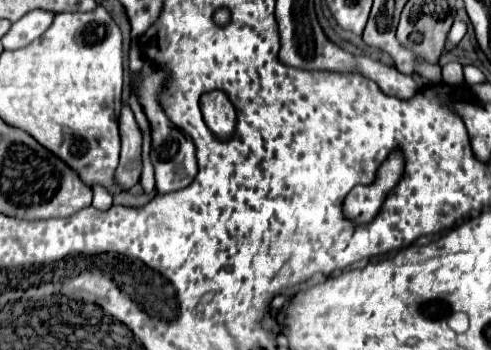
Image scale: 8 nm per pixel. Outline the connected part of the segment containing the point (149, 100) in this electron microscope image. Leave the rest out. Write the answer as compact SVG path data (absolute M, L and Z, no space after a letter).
M163 67L153 69L151 75L143 77L137 85L137 93L139 93L139 101L143 105L143 111L147 115L147 119L151 121L151 137L153 137L153 147L151 147L151 163L155 167L155 181L157 181L157 191L159 193L171 193L177 189L187 187L193 177L197 175L197 161L195 161L195 145L191 141L191 137L183 133L183 129L179 129L177 125L171 123L171 119L167 119L163 107L161 107L161 93L167 85L169 73Z

